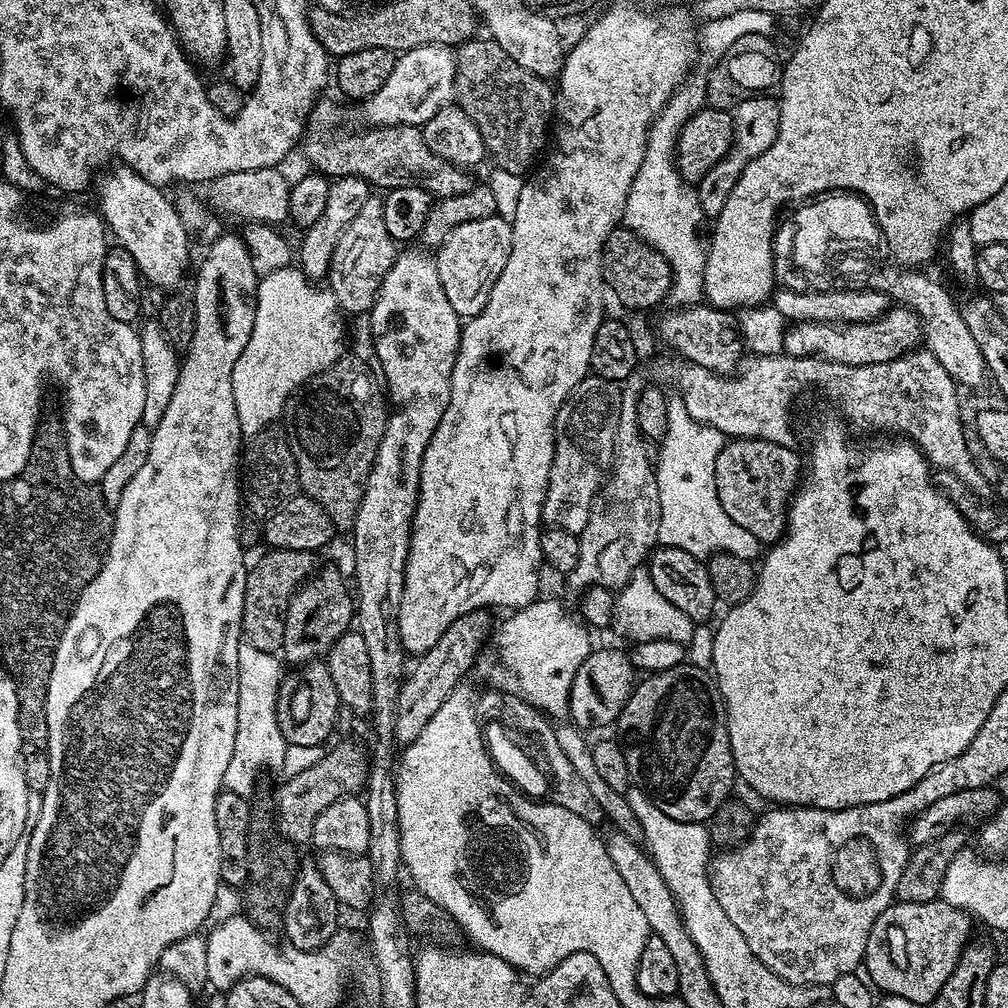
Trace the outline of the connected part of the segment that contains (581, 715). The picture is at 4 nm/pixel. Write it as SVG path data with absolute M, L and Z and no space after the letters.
M600 647L593 649L572 676L569 719L582 730L589 730L588 728L594 726L613 725L634 687L632 675L634 669L625 651Z

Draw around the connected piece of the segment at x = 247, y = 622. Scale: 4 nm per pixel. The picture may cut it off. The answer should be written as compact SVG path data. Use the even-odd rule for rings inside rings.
M273 548L265 553L256 565L248 568L240 631L243 639L250 646L276 654L284 646L284 623L290 598L296 593L297 588L312 575L318 561L313 553L302 550Z

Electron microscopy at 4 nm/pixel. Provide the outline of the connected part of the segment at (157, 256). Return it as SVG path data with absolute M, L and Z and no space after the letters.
M117 163L115 167L116 168L109 167L107 169L107 171L109 170L109 172L106 173L105 176L102 177L100 180L100 208L98 207L99 215L102 217L107 231L114 237L114 240L114 235L116 235L115 243L119 245L119 247L125 248L128 253L134 258L136 268L138 269L138 271L140 271L141 277L143 277L143 279L147 281L147 283L149 280L149 282L152 283L153 286L156 288L168 288L164 290L175 289L177 285L179 285L176 283L178 283L179 280L183 278L184 271L186 271L188 268L188 241L190 241L189 232L183 228L182 222L179 221L179 216L176 213L176 205L171 199L168 198L167 200L167 198L164 197L162 193L160 193L163 191L161 191L161 189L157 187L157 185L146 182L146 178L142 178L136 173L136 171L134 171L134 169L127 168L125 164L121 163Z

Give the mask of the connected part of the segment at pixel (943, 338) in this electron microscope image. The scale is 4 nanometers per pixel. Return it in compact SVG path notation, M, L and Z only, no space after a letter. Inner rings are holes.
M892 266L888 268L890 283L883 291L897 305L913 309L920 315L922 336L926 341L927 351L942 362L942 366L956 381L957 385L976 388L986 380L986 369L982 350L978 350L978 342L974 342L974 334L966 330L966 318L960 313L961 305L952 301L952 296L936 280L927 276L927 271L909 268L907 266Z

